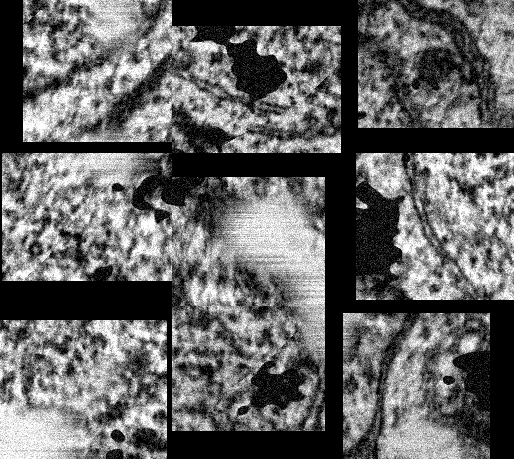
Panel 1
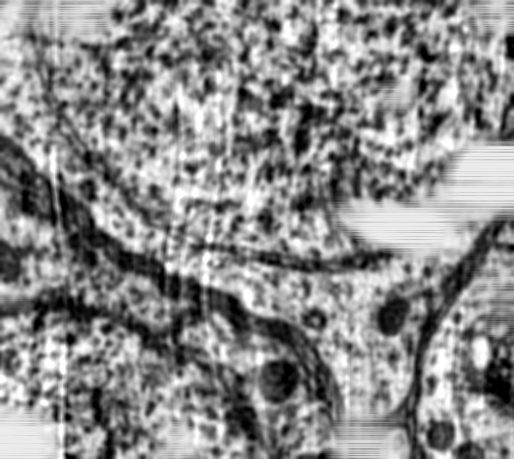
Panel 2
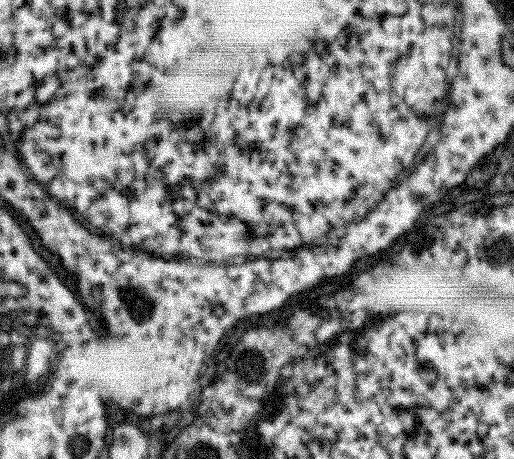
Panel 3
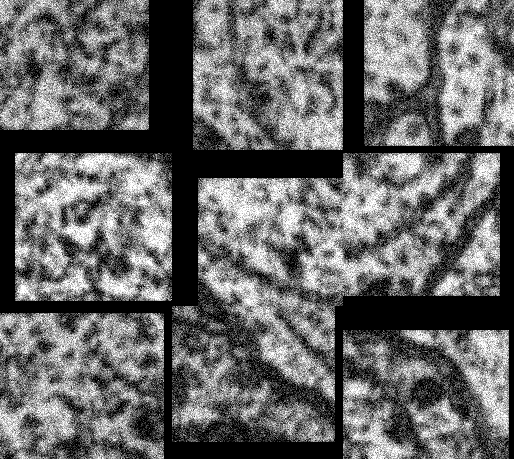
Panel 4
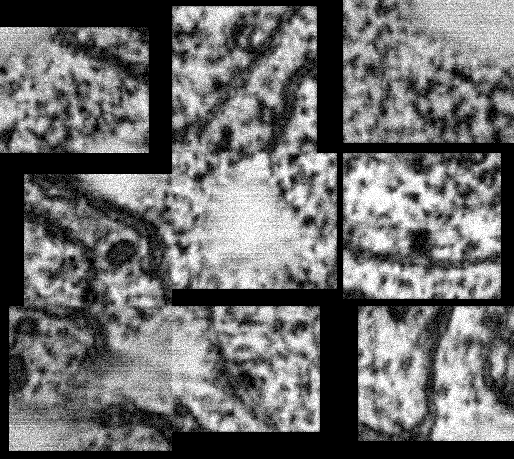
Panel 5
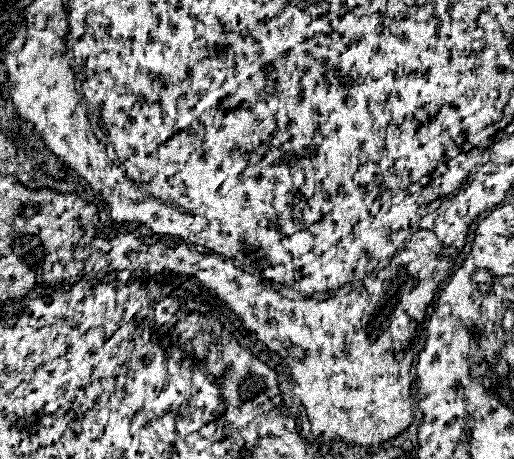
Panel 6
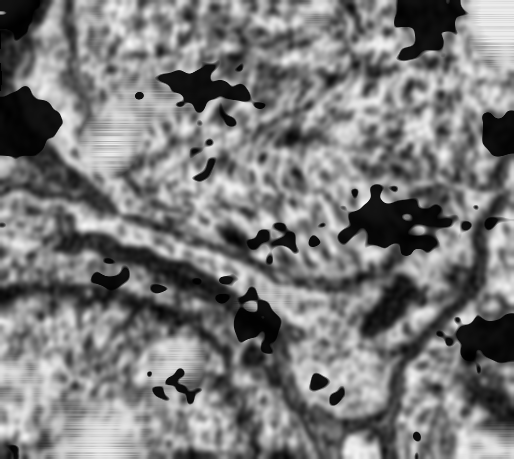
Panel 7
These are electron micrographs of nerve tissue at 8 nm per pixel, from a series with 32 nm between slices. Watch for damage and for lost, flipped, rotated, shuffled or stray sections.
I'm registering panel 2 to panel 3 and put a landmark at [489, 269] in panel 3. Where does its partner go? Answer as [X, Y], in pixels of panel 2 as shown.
[15, 279]

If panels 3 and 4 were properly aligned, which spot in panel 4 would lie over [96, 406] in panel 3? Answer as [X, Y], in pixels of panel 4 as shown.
[443, 91]

